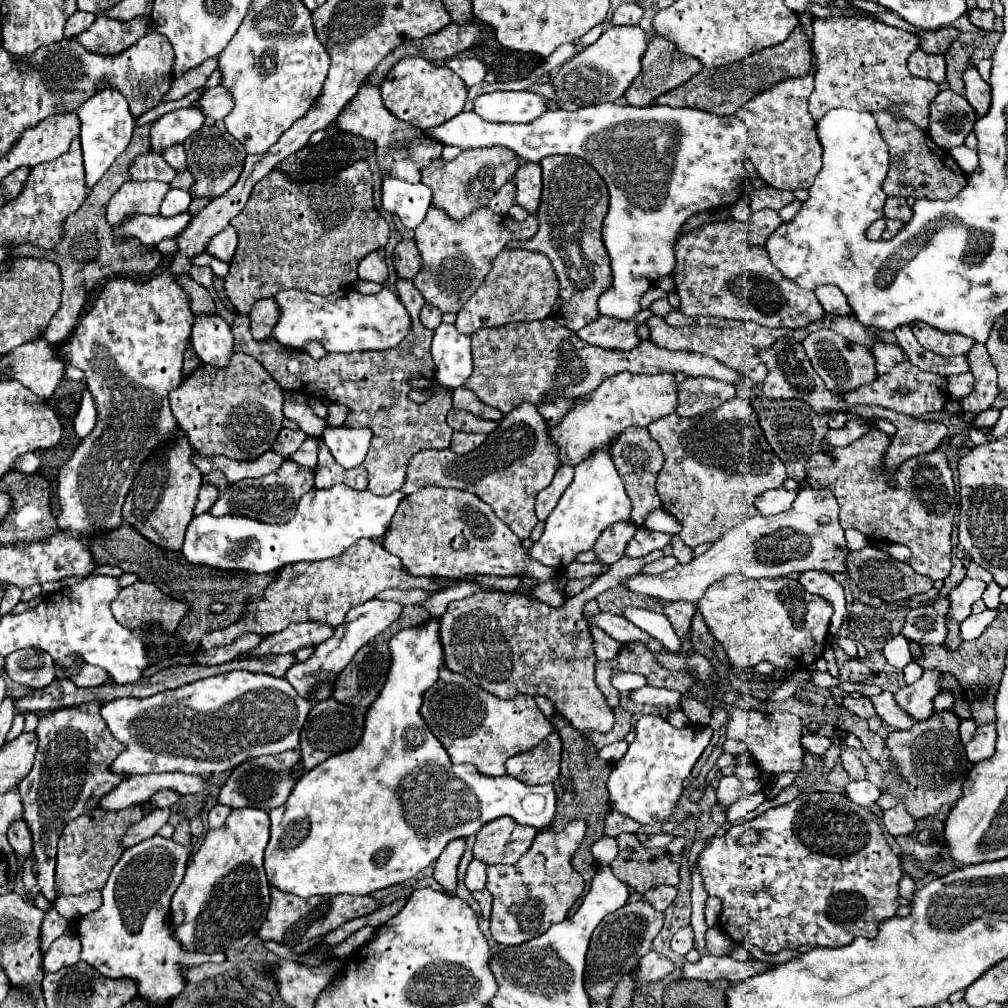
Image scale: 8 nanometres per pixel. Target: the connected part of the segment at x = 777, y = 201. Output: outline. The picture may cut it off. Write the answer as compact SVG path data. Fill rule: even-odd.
M765 185L761 189L753 189L749 195L749 205L751 211L761 211L765 207L771 207L775 211L779 211L781 207L785 207L787 203L791 203L795 197L791 191L785 189L773 189L771 185Z

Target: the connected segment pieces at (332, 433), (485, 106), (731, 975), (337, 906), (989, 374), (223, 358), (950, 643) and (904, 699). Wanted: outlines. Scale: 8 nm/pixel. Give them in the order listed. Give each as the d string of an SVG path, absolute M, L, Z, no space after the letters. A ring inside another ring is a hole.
M327 427L323 431L323 442L335 460L345 467L357 467L363 463L371 439L373 431L369 427Z
M495 91L477 97L473 111L493 123L529 123L547 113L549 105L533 91Z
M705 951L697 963L685 963L683 965L683 979L703 979L703 981L715 981L715 979L727 979L731 983L741 983L753 975L765 973L771 967L767 961L751 959L747 963L735 961L733 957L717 957Z
M271 887L271 909L267 913L267 921L259 929L259 937L267 937L267 941L283 943L285 935L325 935L339 925L367 915L379 907L379 901L373 897L293 897L289 893L281 893Z
M981 343L973 345L973 349L969 351L969 365L971 365L971 373L975 377L975 387L969 397L959 399L961 417L965 413L979 415L979 413L987 411L991 407L991 403L995 401L995 397L999 395L997 371L993 369L993 363L991 363L991 357L989 357L985 345L981 345Z
M195 315L191 345L203 363L225 367L233 353L233 333L225 319L219 315Z
M965 579L961 585L957 585L951 593L949 593L949 613L945 615L945 621L947 621L947 637L945 637L945 643L943 647L947 651L955 651L961 643L961 637L959 637L959 625L969 617L971 613L971 605L981 599L983 591L985 591L985 583L979 581L979 579Z
M931 669L925 671L919 681L913 685L907 685L895 693L895 699L899 707L903 707L909 715L913 715L917 721L929 719L933 711L933 701L941 693L941 671Z

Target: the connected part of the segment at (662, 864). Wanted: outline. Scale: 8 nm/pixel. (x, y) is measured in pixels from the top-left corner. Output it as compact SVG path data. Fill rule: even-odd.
M621 833L617 837L617 845L619 845L619 853L617 853L615 861L611 863L611 869L613 869L615 877L621 879L623 883L627 883L629 887L633 887L635 893L643 895L653 887L659 887L659 885L673 885L675 887L679 883L681 851L683 851L683 845L685 845L683 837L675 837L663 849L645 849L633 833Z

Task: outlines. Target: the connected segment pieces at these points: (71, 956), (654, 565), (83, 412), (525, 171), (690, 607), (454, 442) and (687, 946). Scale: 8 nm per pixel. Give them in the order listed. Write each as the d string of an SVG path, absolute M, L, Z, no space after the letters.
M65 931L53 945L43 959L43 969L49 973L59 971L61 967L75 965L81 959L81 941L79 935L73 931Z
M663 557L663 559L657 559L657 561L651 561L651 563L643 565L641 573L661 573L661 571L667 571L667 569L671 569L675 565L677 565L675 557Z
M85 389L83 391L83 397L81 397L81 403L79 403L79 411L77 411L77 417L75 417L75 431L79 437L85 437L87 433L91 433L93 425L95 425L95 419L97 419L97 411L95 411L95 401L91 397L91 391Z
M529 161L521 163L513 181L517 185L517 203L529 213L535 213L541 199L541 165Z
M669 601L663 605L665 617L671 621L677 637L681 639L681 649L677 651L679 655L693 655L695 653L691 639L689 639L689 635L693 633L691 619L695 617L695 611L697 611L697 605L689 603L689 601Z
M453 433L451 439L451 451L457 455L465 455L473 449L477 449L485 441L485 435L473 435L473 433Z
M687 925L683 929L679 929L673 939L671 939L671 949L679 955L685 955L687 951L693 949L693 929Z

